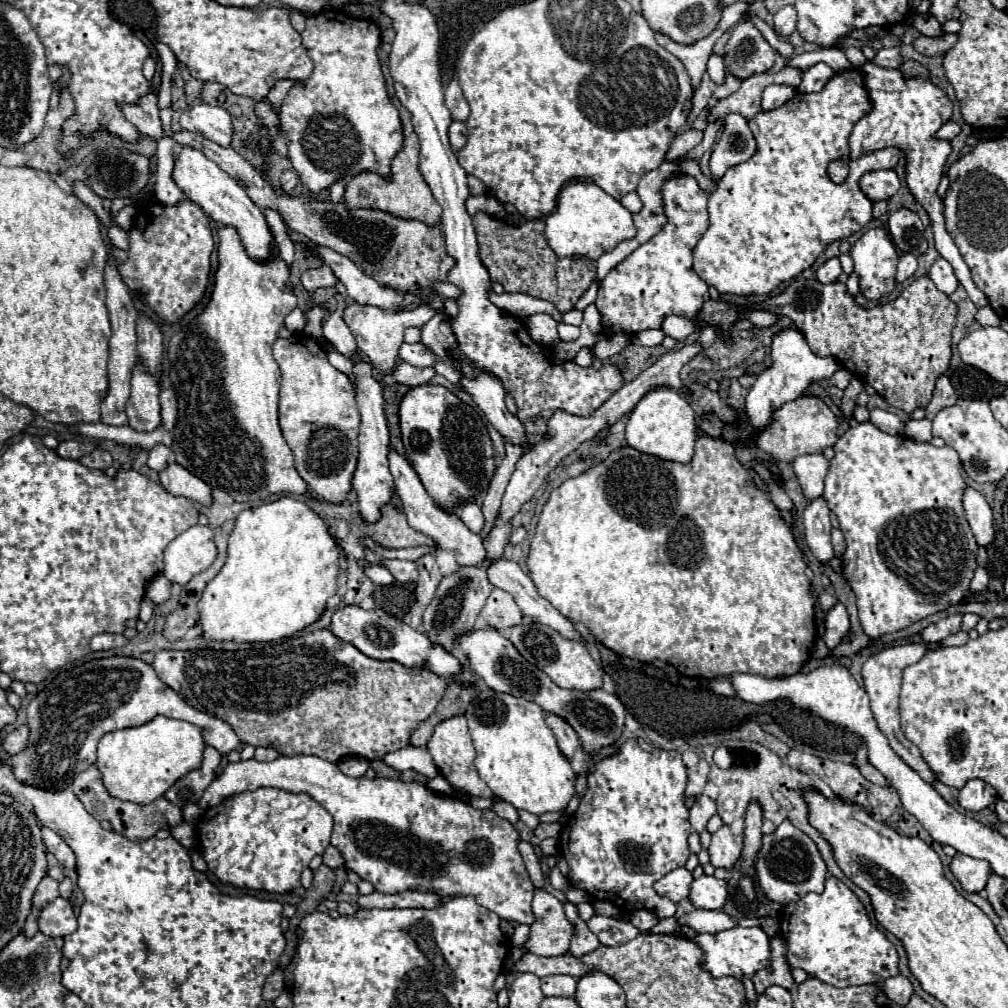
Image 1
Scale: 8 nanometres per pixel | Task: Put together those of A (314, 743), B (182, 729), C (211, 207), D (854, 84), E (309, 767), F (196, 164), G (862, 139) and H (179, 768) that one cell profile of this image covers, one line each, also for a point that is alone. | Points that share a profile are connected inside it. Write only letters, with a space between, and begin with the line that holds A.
A
B H
C F
D
E
G

